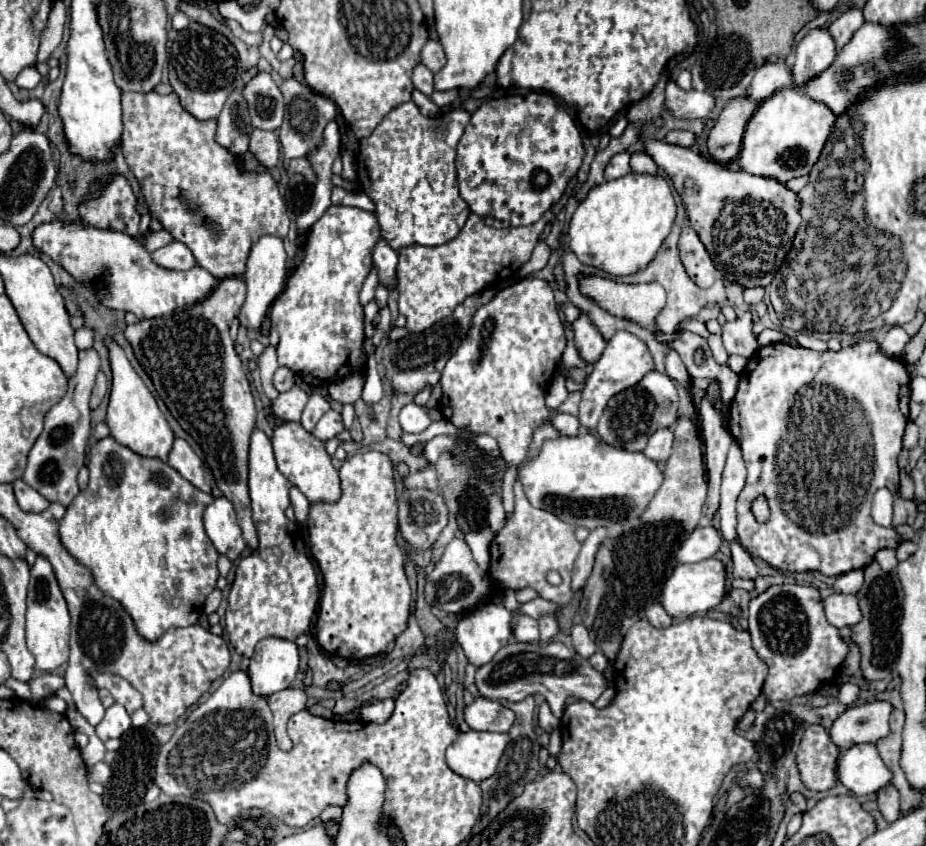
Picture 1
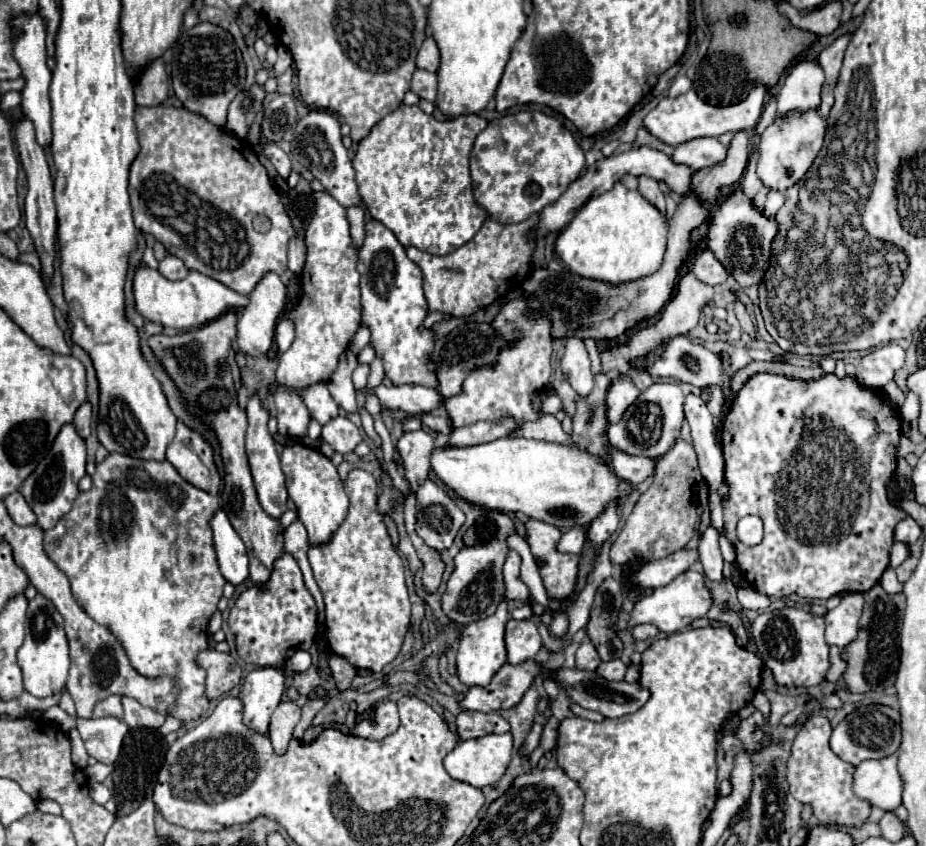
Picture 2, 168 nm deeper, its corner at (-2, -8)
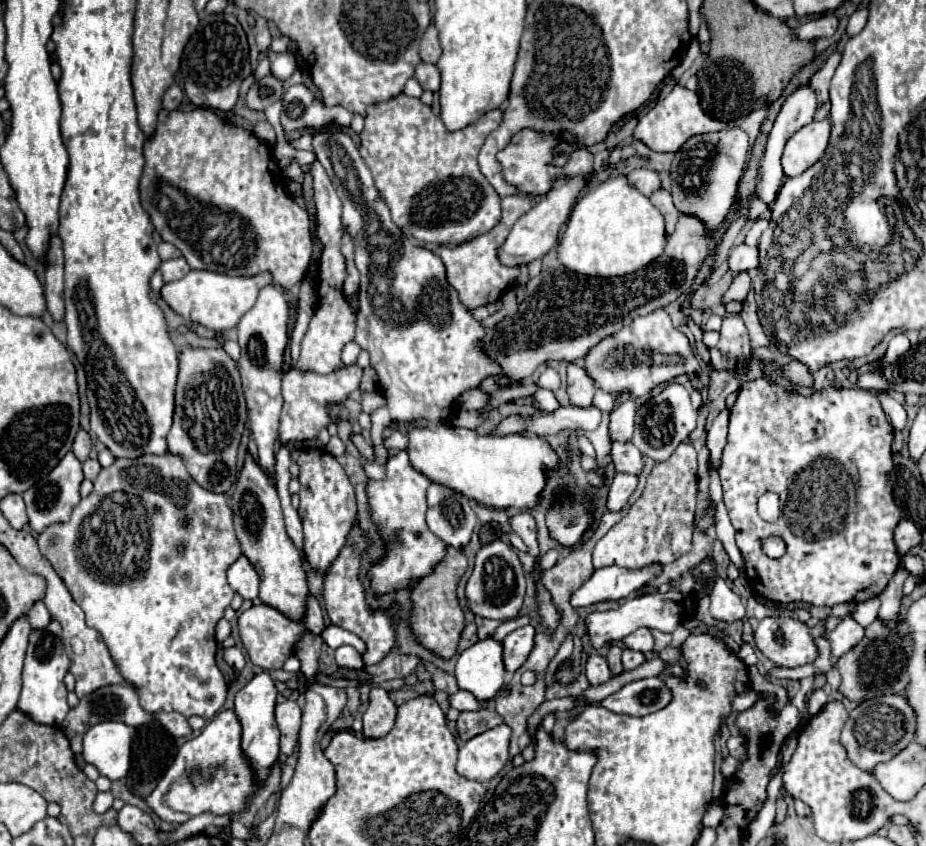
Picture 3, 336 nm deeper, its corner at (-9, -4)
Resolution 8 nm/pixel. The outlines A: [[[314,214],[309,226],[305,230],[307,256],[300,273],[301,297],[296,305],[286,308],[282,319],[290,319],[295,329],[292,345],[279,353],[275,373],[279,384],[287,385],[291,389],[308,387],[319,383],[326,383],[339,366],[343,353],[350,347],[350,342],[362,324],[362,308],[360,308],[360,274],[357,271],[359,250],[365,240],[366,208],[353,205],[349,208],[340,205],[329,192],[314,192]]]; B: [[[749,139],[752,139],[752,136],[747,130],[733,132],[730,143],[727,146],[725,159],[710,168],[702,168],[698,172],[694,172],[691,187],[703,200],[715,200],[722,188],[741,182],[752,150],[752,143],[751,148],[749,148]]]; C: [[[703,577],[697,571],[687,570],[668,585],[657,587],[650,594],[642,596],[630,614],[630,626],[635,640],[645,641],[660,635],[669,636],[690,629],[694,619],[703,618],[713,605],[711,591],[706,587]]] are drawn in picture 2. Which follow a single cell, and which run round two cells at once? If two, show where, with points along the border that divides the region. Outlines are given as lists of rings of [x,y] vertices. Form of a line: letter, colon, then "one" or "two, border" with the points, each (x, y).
A: two, border (346, 208), (345, 212), (350, 237), (352, 242), (359, 248)
B: one
C: two, border (631, 626), (638, 623), (652, 623), (661, 634)

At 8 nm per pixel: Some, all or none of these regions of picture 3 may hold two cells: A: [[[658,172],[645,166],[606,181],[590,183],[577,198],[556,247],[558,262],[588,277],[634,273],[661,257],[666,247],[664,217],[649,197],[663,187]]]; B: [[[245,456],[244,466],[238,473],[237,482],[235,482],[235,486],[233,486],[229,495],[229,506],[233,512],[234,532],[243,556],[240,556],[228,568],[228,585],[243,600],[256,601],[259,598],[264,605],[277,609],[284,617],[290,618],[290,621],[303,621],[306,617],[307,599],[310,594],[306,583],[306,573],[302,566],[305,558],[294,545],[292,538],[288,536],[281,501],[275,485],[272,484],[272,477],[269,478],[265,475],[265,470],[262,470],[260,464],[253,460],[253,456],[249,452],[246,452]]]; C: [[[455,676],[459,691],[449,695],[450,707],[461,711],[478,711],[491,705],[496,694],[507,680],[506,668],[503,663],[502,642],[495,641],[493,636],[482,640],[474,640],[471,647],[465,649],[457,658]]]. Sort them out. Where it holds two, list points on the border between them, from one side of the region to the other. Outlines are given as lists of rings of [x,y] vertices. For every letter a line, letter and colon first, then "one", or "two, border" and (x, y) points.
A: two, border (626, 176), (626, 179), (648, 198)
B: two, border (243, 555), (253, 566), (259, 578), (259, 597)
C: two, border (459, 690), (467, 690), (479, 700), (490, 703)

